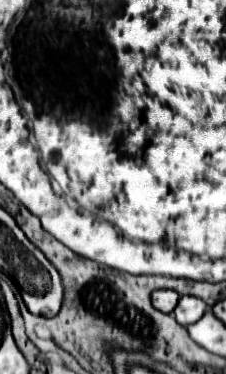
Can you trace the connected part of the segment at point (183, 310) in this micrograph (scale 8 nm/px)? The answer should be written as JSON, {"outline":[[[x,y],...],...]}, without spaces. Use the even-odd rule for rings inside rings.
{"outline":[[[181,296],[177,308],[173,310],[173,316],[181,326],[195,324],[207,310],[207,304],[195,296]]]}

